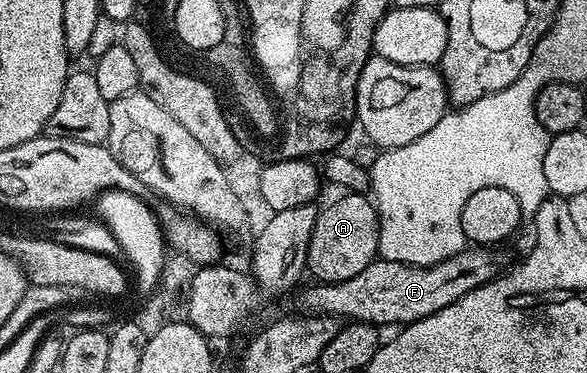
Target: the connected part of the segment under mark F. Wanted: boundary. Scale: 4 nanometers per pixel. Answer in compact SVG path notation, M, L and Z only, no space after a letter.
M465 249L432 267L414 267L377 257L357 277L349 277L349 281L316 282L315 287L305 288L299 295L298 310L308 315L334 315L340 321L357 323L416 323L495 278L495 259L487 251L490 250Z

